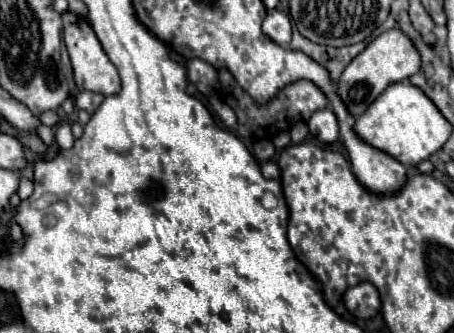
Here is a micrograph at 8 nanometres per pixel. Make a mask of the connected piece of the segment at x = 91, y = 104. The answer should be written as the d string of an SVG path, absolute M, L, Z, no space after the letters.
M82 90L78 96L76 96L76 106L94 114L98 110L98 106L104 102L104 96L102 94L96 94L96 92L88 92L88 90Z

